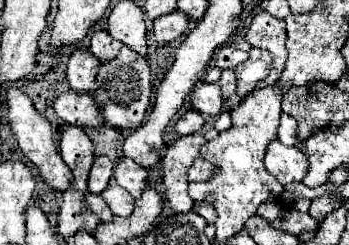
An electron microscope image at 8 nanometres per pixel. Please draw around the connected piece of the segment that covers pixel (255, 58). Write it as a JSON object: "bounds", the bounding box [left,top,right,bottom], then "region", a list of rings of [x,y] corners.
{"bounds":[235,49,271,97],"region":[[[251,49],[249,51],[249,59],[241,65],[235,67],[235,75],[237,75],[237,95],[245,97],[249,95],[255,85],[265,79],[271,71],[271,53],[265,51],[265,49]]]}

